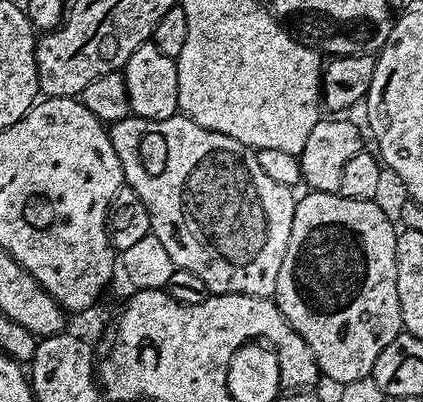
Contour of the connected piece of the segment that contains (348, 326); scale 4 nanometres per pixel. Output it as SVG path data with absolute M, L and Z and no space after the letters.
M308 191L305 194L305 197L301 196L296 203L294 223L290 227L290 243L286 247L286 259L282 259L282 271L278 271L278 283L276 284L274 300L276 306L282 311L282 315L290 323L290 327L294 331L298 331L298 335L302 335L302 339L310 347L321 374L325 378L328 376L330 380L336 381L335 384L337 386L341 386L346 383L354 383L358 379L369 376L374 367L374 359L378 359L378 355L382 355L382 350L402 332L400 304L398 303L398 267L396 266L398 229L394 221L394 226L392 226L391 219L384 214L382 206L376 205L377 202L375 200L359 201L358 199L342 197L339 193Z

